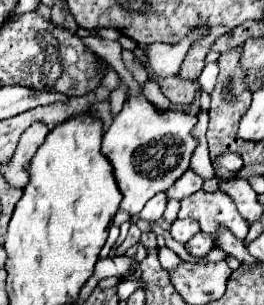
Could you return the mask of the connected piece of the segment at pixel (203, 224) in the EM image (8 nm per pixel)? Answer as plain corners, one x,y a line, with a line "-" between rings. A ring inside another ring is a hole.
196,192
180,202
178,218
194,218
204,232
214,236
216,226
228,226
238,240
244,240
248,234
248,222
240,218
236,204
224,192

